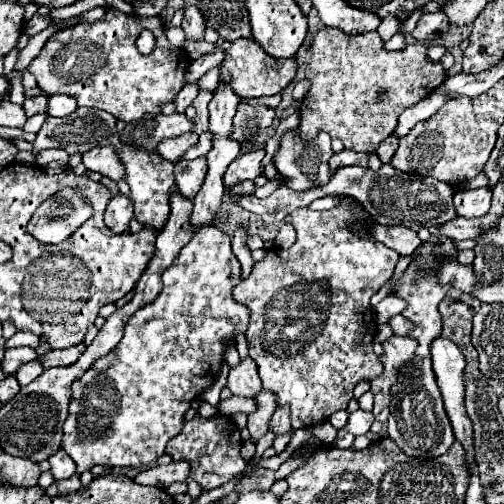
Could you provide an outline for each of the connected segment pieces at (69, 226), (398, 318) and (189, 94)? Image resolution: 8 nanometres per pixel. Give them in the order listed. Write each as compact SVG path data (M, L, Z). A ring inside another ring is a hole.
M61 189L61 191L57 191L55 195L51 195L47 201L43 201L39 205L39 209L33 213L33 217L31 217L29 225L27 225L27 231L31 235L35 235L37 241L55 245L55 243L65 241L69 235L73 235L91 215L93 213L89 213L89 203L87 203L87 199L79 191Z
M395 315L393 319L389 319L389 327L393 329L395 335L405 335L409 329L413 329L413 323L405 321L403 315Z
M185 85L181 91L179 91L179 97L175 103L175 111L177 113L185 113L185 109L193 103L193 99L197 97L197 85Z

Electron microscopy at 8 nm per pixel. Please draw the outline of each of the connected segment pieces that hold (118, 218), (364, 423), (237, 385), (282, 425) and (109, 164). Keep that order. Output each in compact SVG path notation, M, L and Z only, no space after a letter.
M115 195L111 197L107 211L105 211L105 225L113 233L125 233L129 229L129 223L133 219L133 203L129 197Z
M357 409L355 413L349 415L349 421L347 421L345 429L347 429L349 433L353 433L353 435L365 435L365 433L369 431L369 427L371 427L373 421L375 421L375 419L373 419L371 413Z
M245 357L235 367L231 367L227 377L227 389L233 395L241 397L255 397L261 391L261 379L257 375L257 365L253 359Z
M277 407L273 417L271 417L271 425L269 425L275 435L283 435L291 429L291 423L289 423L289 407Z
M95 147L89 153L83 155L81 163L87 171L97 171L103 177L109 177L111 181L119 181L125 177L125 167L121 167L121 159L117 159L117 153L109 147Z

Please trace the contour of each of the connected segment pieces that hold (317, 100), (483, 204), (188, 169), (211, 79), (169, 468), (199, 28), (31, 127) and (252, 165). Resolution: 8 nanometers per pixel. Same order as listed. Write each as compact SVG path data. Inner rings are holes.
M323 27L311 43L311 59L305 69L311 89L301 101L299 131L313 139L319 131L343 141L345 149L371 153L397 127L399 115L437 89L447 71L441 63L427 59L427 47L407 45L403 51L387 51L381 37L373 33L345 35L339 29Z
M489 189L459 191L453 197L455 209L461 217L483 217L489 211L489 201L491 201Z
M199 157L193 161L177 161L173 173L175 173L175 185L179 193L185 195L187 199L193 199L207 175L205 157Z
M215 67L205 73L201 79L198 81L198 86L202 89L207 89L209 91L214 91L219 84L219 67Z
M169 463L139 473L135 481L141 485L157 485L161 489L167 489L171 483L185 481L187 477L189 477L189 463Z
M185 5L183 7L183 21L181 21L181 29L185 31L187 39L201 39L203 31L205 31L205 21L199 13L197 7L193 5Z
M43 113L43 114L36 114L32 117L29 117L25 125L23 126L23 130L25 132L38 133L47 116L48 116L47 113Z
M257 149L257 151L251 151L251 153L245 153L245 155L239 155L225 171L223 175L223 183L225 183L225 189L231 189L233 185L241 183L241 181L253 181L255 177L263 175L263 169L261 169L261 161L265 157L265 149Z

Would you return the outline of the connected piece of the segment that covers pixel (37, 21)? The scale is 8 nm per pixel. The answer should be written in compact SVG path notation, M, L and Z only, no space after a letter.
M33 15L29 21L27 21L27 25L25 25L25 33L27 35L37 35L39 31L43 31L43 29L47 29L51 25L51 19L49 17L43 17L43 15Z

